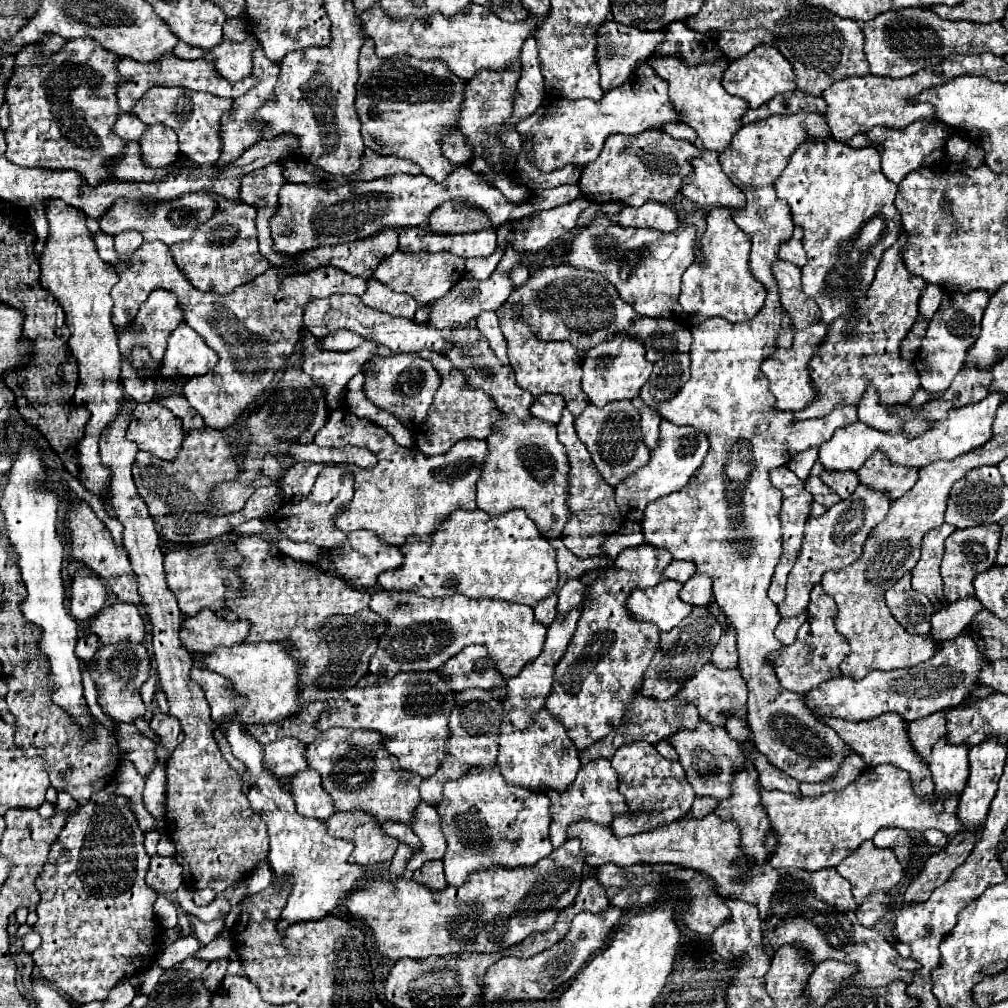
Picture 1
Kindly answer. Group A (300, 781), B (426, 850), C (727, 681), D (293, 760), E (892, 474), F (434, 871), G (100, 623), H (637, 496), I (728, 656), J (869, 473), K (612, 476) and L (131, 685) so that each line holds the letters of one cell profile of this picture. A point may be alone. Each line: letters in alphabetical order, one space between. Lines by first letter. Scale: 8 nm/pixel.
A
B
C
D
E J
F
G
H
I
K
L

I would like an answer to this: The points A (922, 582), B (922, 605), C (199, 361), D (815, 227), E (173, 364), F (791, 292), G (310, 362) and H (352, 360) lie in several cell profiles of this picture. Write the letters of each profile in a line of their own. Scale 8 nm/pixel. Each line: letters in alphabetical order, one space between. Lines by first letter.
A
B
C E
D
F
G H

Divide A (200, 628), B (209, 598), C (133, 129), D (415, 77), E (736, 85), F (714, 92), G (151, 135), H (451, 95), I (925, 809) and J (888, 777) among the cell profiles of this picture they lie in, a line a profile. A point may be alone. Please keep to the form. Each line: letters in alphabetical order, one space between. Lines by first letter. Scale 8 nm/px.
A
B
C
D H
E
F
G
I J

